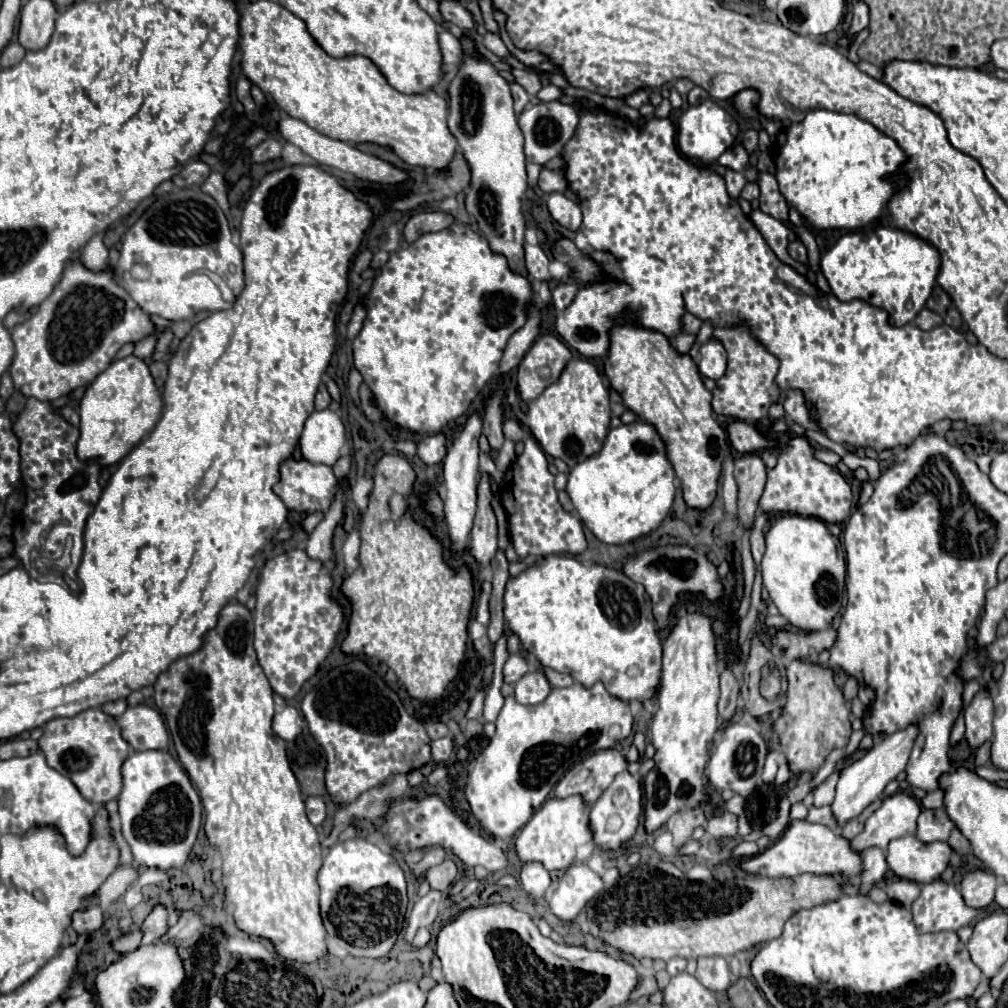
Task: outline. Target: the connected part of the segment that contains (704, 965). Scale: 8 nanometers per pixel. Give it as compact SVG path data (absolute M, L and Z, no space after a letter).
M720 956L710 958L698 958L696 960L696 978L712 992L722 992L730 986L730 968L728 962Z

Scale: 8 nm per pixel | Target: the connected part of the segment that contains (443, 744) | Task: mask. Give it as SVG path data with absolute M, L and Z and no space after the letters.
M450 736L434 740L432 742L432 758L428 760L428 764L424 764L424 768L420 768L424 772L424 776L428 776L438 764L446 762L452 756L452 750L454 750L454 742Z

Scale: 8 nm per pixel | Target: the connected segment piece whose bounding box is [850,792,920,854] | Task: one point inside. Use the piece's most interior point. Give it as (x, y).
(896, 817)

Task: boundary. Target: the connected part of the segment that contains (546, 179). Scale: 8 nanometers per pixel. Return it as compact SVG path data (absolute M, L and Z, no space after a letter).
M542 168L540 178L538 178L538 188L542 192L563 192L566 190L567 182L564 175L548 168Z

